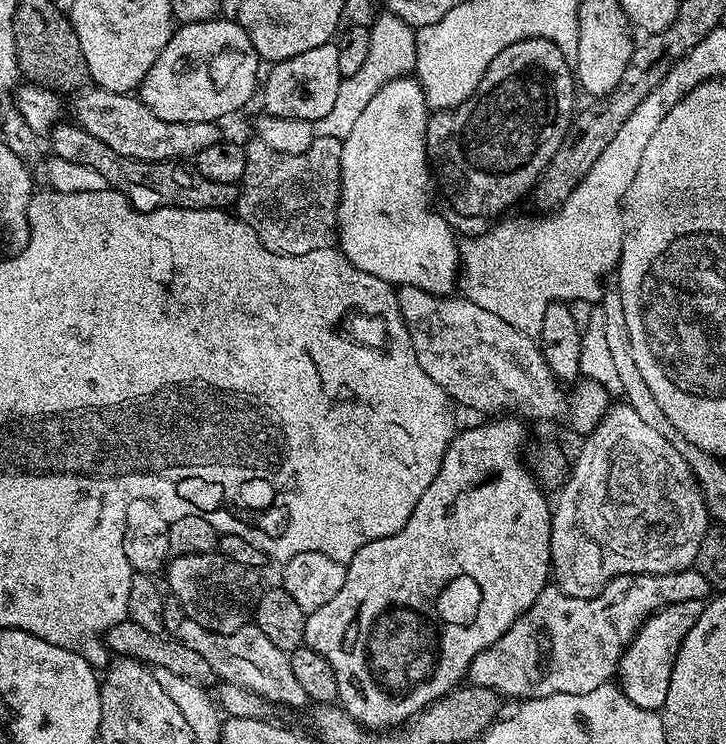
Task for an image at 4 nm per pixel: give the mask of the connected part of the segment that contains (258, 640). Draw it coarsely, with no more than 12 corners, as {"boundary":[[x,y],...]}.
{"boundary":[[185,619],[176,636],[221,681],[228,716],[265,715],[264,700],[309,703],[255,623],[218,634]]}

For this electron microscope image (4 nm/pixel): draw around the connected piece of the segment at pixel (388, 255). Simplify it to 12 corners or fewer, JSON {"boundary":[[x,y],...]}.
{"boundary":[[386,81],[342,146],[338,248],[446,296],[420,81]]}

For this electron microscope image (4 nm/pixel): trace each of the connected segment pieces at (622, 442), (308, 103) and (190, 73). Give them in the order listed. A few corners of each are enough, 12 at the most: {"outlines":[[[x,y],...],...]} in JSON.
{"outlines":[[[613,403],[552,508],[574,598],[693,567],[710,527],[686,458]],[[329,42],[272,64],[267,115],[314,121],[342,79]],[[235,19],[180,24],[140,83],[166,122],[220,122],[258,92]]]}

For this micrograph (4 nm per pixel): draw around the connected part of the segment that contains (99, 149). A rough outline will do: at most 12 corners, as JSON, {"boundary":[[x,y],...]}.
{"boundary":[[75,122],[51,155],[106,178],[139,212],[235,209],[230,182],[195,167],[118,154]]}

